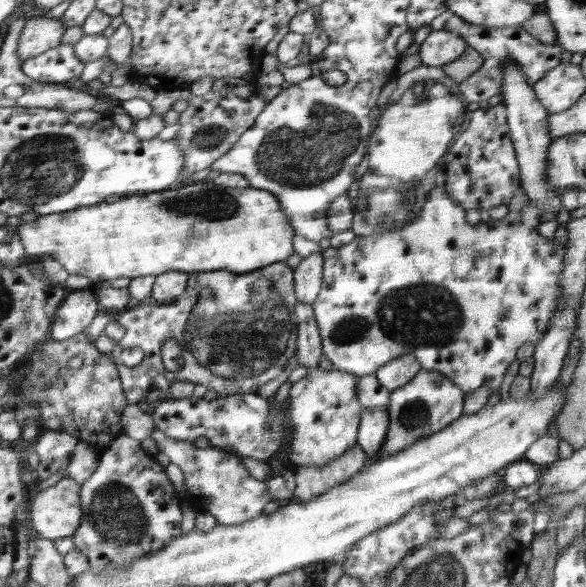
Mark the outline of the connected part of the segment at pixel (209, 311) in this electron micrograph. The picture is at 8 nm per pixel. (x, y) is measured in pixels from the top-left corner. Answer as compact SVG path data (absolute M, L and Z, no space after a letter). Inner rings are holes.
M285 261L268 265L251 272L236 273L228 270L214 272L192 272L188 287L175 303L159 304L153 298L146 299L136 307L126 309L120 315L118 324L126 329L124 337L112 350L112 357L118 365L119 376L123 378L123 386L127 392L128 403L138 403L148 395L152 389L152 379L156 375L165 375L172 383L176 381L190 381L195 385L204 385L210 391L218 392L220 397L232 394L250 393L258 391L270 379L276 379L288 359L296 351L296 319L294 319L294 290L292 285L292 269ZM174 336L182 349L183 366L180 371L169 372L162 361L162 342ZM140 347L144 351L144 360L134 367L122 365L118 357L122 349Z

